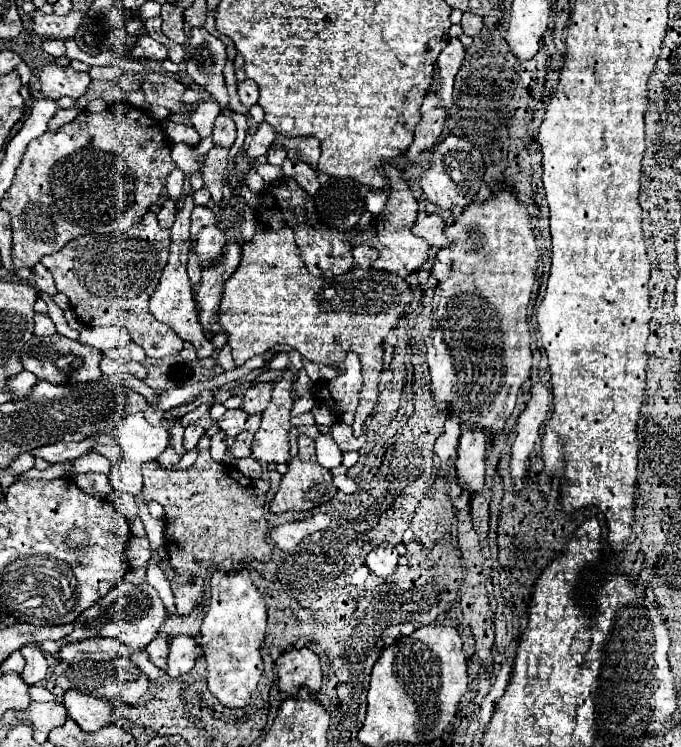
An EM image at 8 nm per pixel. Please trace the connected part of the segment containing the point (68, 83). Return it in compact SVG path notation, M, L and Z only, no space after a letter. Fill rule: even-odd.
M71 66L51 70L51 72L47 72L47 68L43 68L39 74L39 82L41 92L46 98L55 97L57 99L57 95L65 95L78 99L86 93L87 86L91 84L91 77L87 72L73 70Z

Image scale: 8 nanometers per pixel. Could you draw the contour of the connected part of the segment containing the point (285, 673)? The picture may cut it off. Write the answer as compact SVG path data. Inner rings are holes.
M293 648L283 652L277 662L277 680L281 692L295 696L301 688L317 692L321 688L321 664L313 650Z

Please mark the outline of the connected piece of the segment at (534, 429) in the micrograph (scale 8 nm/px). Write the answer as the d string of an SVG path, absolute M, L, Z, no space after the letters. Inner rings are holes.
M535 382L531 386L531 398L517 420L517 438L513 442L511 452L511 474L515 480L515 490L523 488L523 476L527 472L529 454L539 438L539 428L547 418L547 410L551 404L551 394L543 382Z

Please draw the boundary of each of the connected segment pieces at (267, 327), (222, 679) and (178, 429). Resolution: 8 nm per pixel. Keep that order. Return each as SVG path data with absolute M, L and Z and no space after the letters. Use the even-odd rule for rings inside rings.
M263 230L257 232L255 238L247 244L243 244L243 256L237 272L231 276L231 280L225 284L223 300L221 300L221 312L219 322L225 332L229 332L229 344L233 348L233 360L237 366L245 364L255 354L263 354L269 348L277 344L287 344L293 350L297 350L303 358L335 366L339 372L345 370L345 354L355 352L361 358L361 373L363 377L362 390L360 392L359 404L352 424L353 435L359 437L362 433L368 417L371 416L375 404L377 404L377 386L381 382L383 372L383 344L389 334L397 326L397 320L407 312L413 290L405 282L405 278L395 276L391 272L381 272L371 266L371 252L375 248L361 244L355 248L355 262L353 268L337 278L323 280L309 274L309 270L303 264L303 258L299 254L299 246L293 240L293 230Z
M243 568L235 574L213 572L209 580L209 612L201 624L201 648L207 660L209 690L229 708L243 708L249 704L253 690L263 674L261 644L267 628L267 606L259 590Z
M176 424L175 426L171 427L171 430L169 430L170 440L173 448L181 457L186 453L182 443L184 430L185 428L181 424Z

